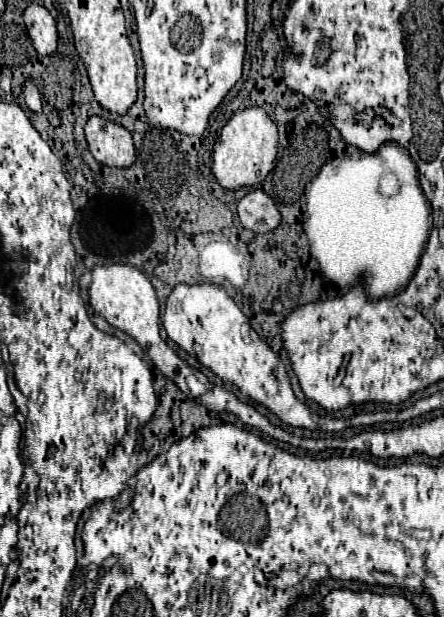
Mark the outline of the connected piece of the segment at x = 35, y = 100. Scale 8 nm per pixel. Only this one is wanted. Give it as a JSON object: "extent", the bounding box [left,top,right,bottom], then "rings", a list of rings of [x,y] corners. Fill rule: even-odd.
{"extent":[23,81,41,113],"rings":[[[27,81],[27,83],[25,83],[25,91],[23,91],[23,95],[25,95],[25,103],[27,103],[27,107],[29,107],[31,111],[39,113],[39,111],[41,111],[41,95],[39,95],[37,87],[33,85],[33,81]]]}

